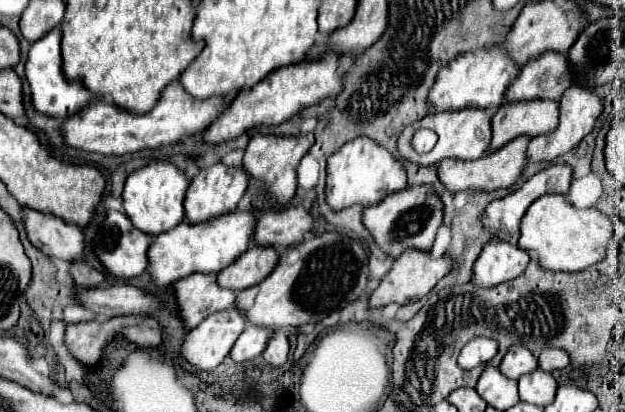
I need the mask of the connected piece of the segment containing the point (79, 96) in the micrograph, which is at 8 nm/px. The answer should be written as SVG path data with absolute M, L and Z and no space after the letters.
M54 28L40 40L36 40L30 46L26 64L24 64L24 74L30 84L30 96L32 96L32 106L36 112L46 114L50 118L64 120L66 116L72 116L74 112L82 110L86 104L94 102L94 96L82 86L82 82L68 82L62 74L62 58L60 58L60 30Z

